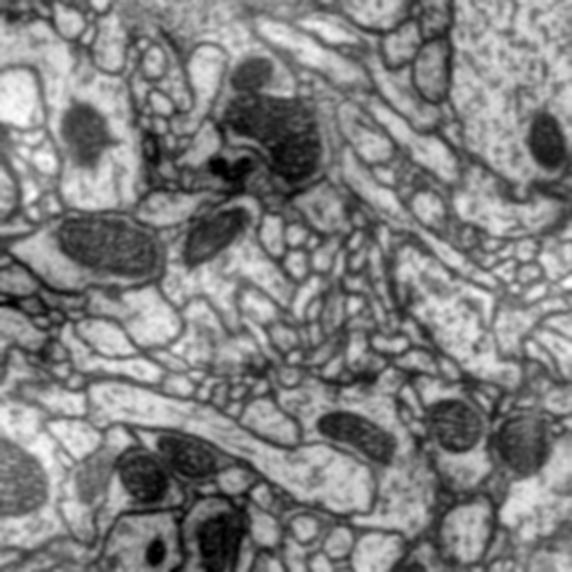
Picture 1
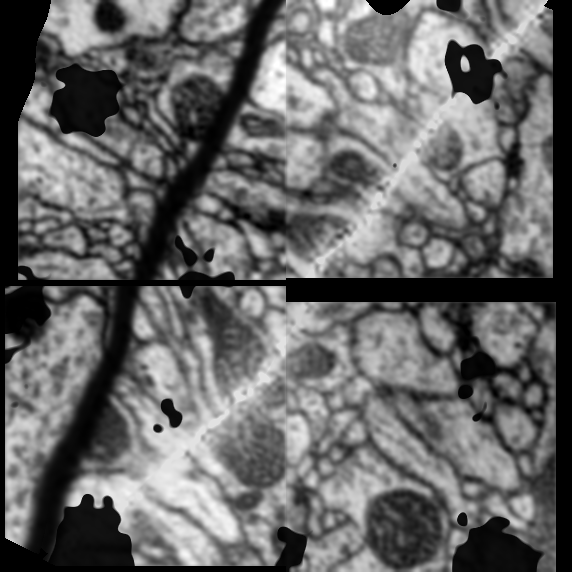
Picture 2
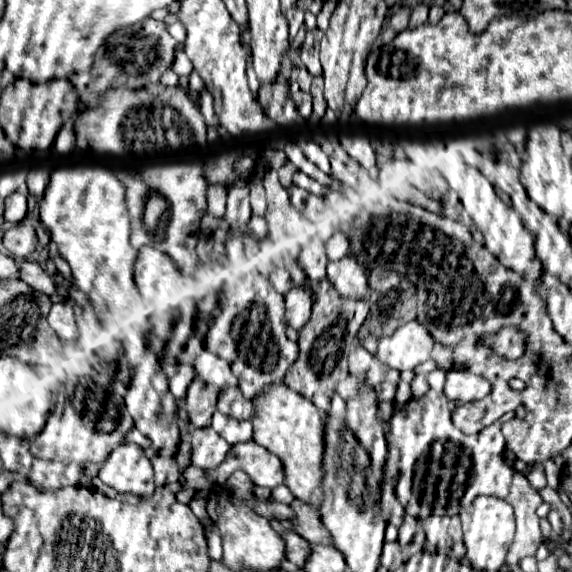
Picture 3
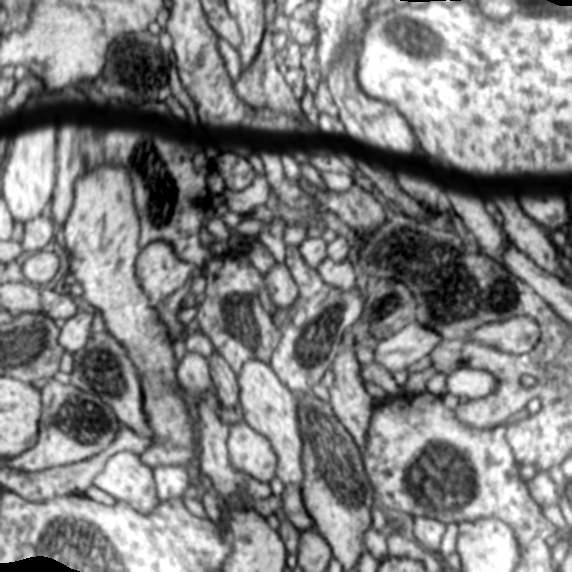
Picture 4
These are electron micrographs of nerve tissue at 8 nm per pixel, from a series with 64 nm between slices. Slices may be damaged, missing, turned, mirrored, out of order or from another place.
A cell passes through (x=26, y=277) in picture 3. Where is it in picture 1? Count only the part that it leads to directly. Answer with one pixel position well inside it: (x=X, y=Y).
(x=261, y=494)

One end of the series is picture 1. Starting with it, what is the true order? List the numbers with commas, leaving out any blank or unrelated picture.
1, 4, 3, 2

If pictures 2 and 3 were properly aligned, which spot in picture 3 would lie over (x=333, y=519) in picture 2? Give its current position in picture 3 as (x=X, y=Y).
(x=461, y=404)

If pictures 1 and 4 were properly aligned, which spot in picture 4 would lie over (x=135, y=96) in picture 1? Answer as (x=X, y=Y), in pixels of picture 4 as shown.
(x=482, y=411)

